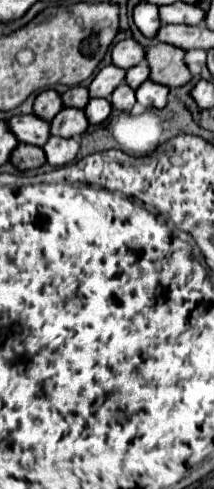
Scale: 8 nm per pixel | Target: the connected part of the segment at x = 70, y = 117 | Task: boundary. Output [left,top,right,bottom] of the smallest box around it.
[50,108,88,138]

